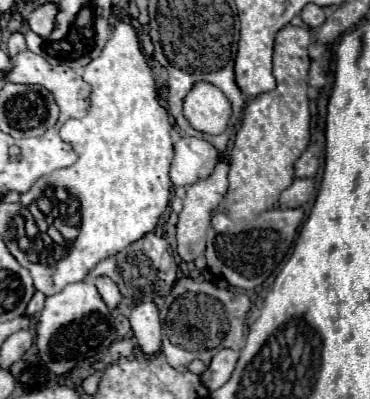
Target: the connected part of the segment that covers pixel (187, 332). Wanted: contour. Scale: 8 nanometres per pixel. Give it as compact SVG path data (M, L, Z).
M182 277L174 283L172 291L166 295L164 299L164 307L162 307L162 331L166 335L166 339L162 339L162 353L166 355L168 363L172 367L180 367L180 365L188 365L194 359L202 359L206 365L210 363L210 359L220 351L220 349L242 349L244 345L244 335L242 335L242 327L244 327L244 317L250 309L250 299L244 293L236 293L230 289L220 289L210 281L194 281L190 277Z

